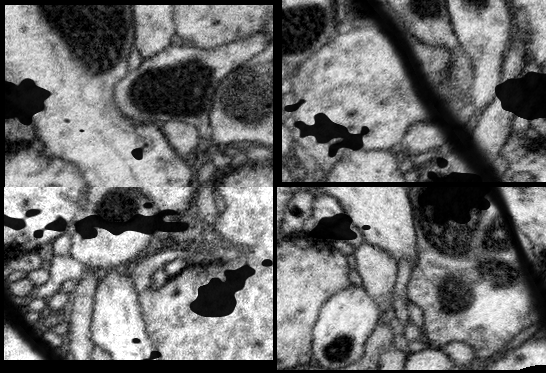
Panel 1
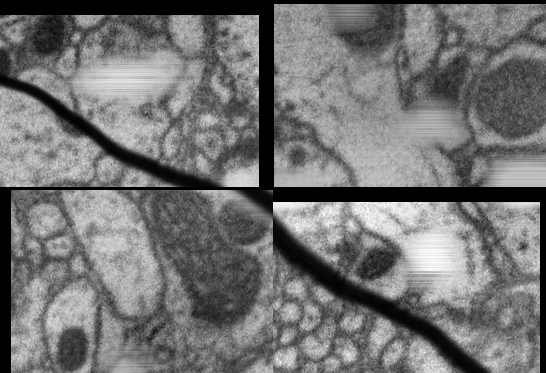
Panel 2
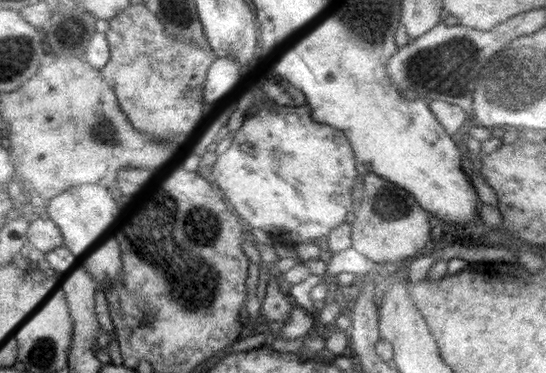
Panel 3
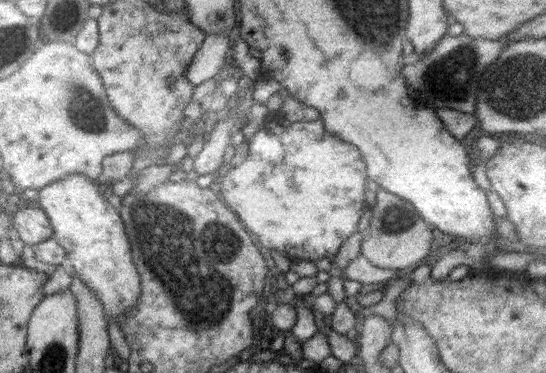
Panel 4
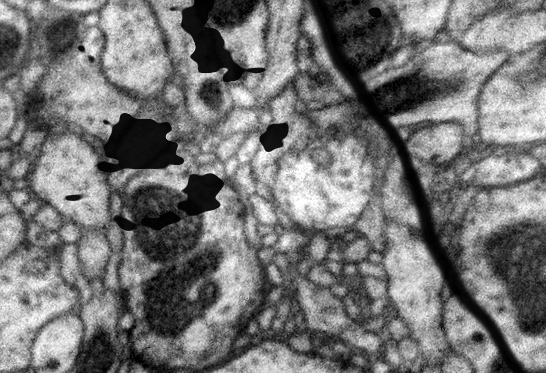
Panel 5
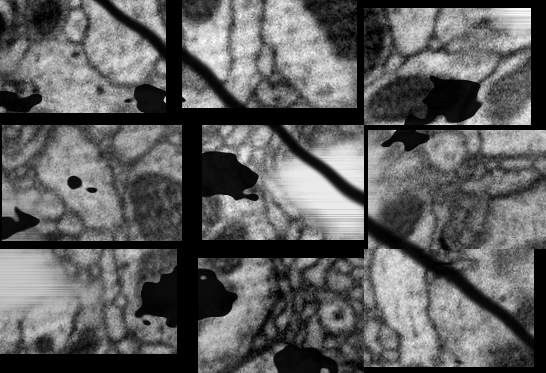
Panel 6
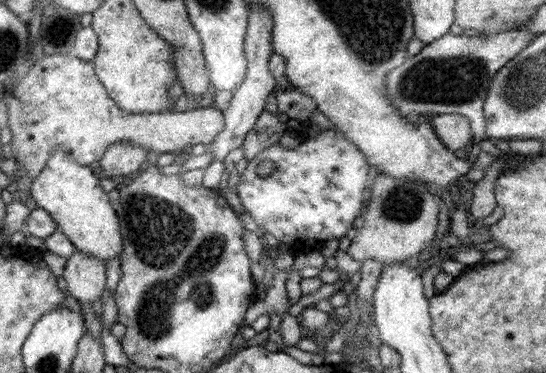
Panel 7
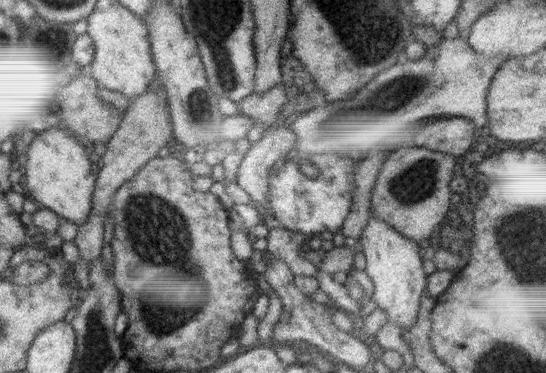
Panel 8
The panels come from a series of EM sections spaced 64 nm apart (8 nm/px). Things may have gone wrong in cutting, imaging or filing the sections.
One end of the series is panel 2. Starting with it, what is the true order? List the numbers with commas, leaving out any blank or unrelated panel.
2, 4, 3, 1, 7, 6, 5, 8

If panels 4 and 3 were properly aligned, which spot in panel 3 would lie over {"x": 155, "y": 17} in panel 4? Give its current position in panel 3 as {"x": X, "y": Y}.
{"x": 169, "y": 33}

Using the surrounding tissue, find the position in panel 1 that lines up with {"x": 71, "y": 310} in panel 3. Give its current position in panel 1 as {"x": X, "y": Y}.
{"x": 372, "y": 303}

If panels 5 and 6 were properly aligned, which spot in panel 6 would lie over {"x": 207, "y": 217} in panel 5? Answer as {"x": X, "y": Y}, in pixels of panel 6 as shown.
{"x": 223, "y": 204}

